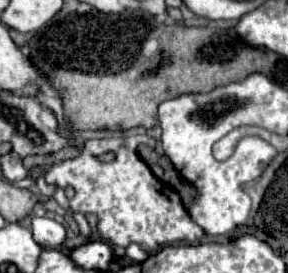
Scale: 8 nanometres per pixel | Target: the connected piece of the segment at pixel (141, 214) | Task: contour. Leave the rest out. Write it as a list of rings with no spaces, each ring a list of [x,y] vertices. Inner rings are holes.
[[[142,135],[108,139],[102,147],[90,147],[90,161],[84,161],[82,151],[82,155],[72,163],[52,167],[46,181],[52,185],[72,185],[76,195],[70,199],[70,209],[74,213],[96,215],[98,235],[110,245],[128,247],[130,243],[138,243],[144,251],[152,253],[174,241],[198,243],[206,231],[190,219],[180,195],[172,187],[164,187],[164,183],[158,181],[148,165],[138,157],[138,145],[142,143],[150,143],[150,139]],[[106,151],[114,153],[114,159],[96,161],[98,155]]]

